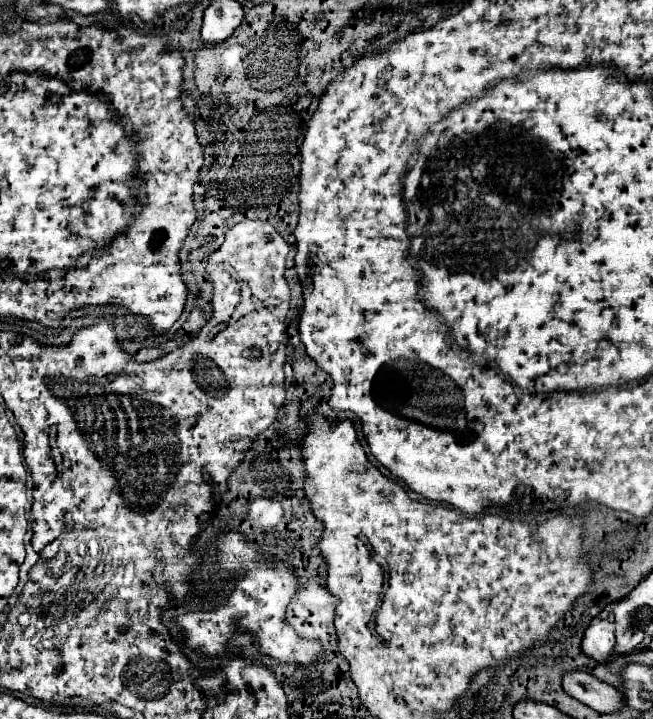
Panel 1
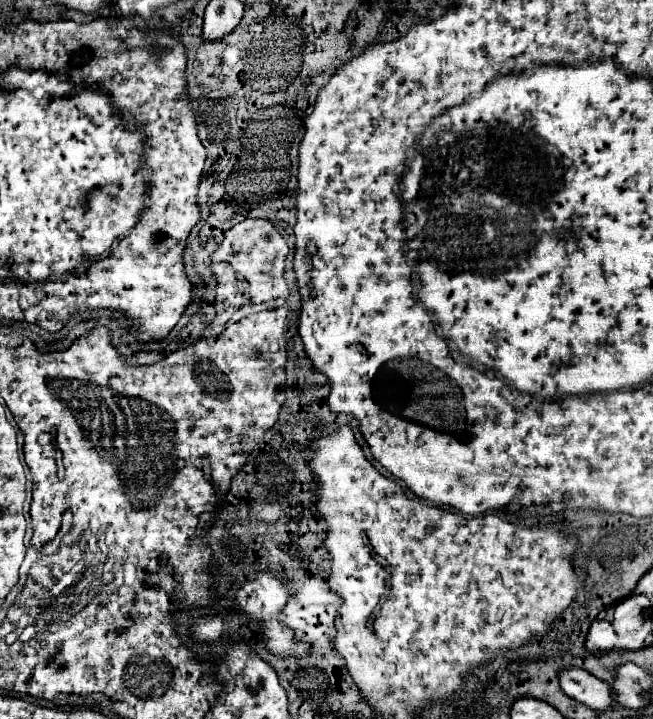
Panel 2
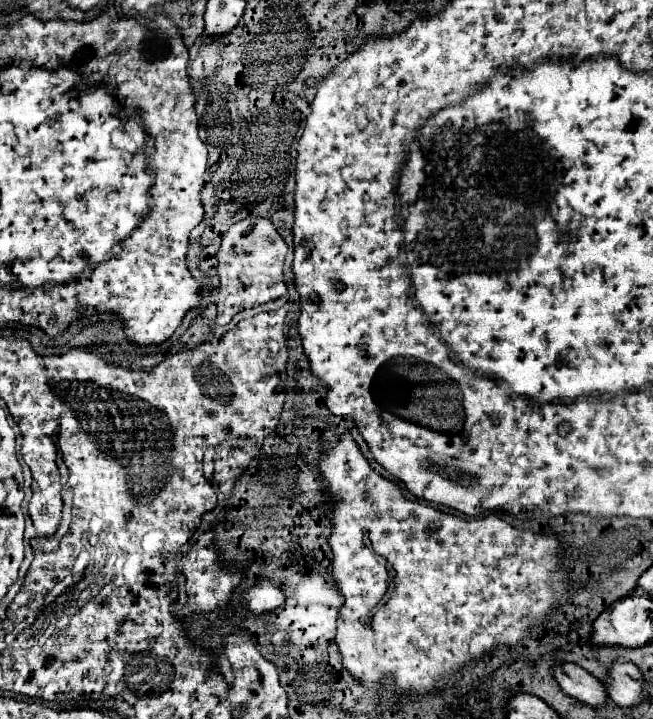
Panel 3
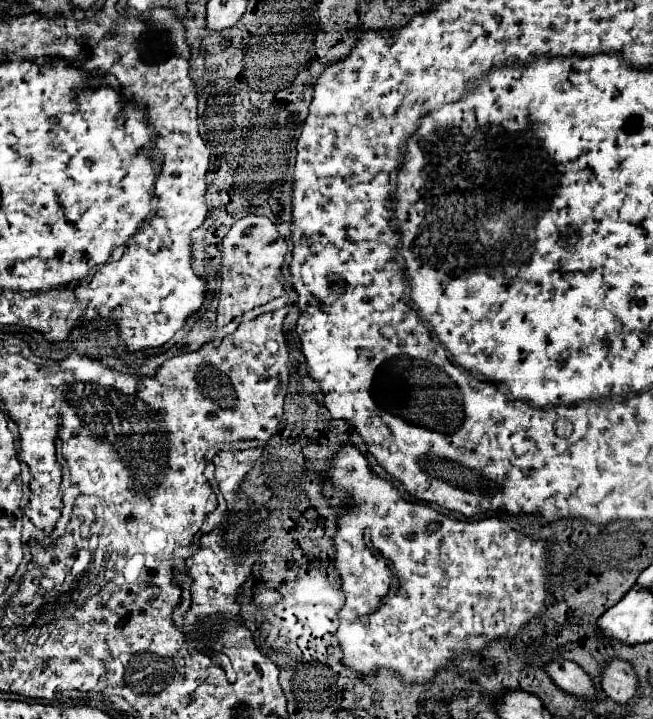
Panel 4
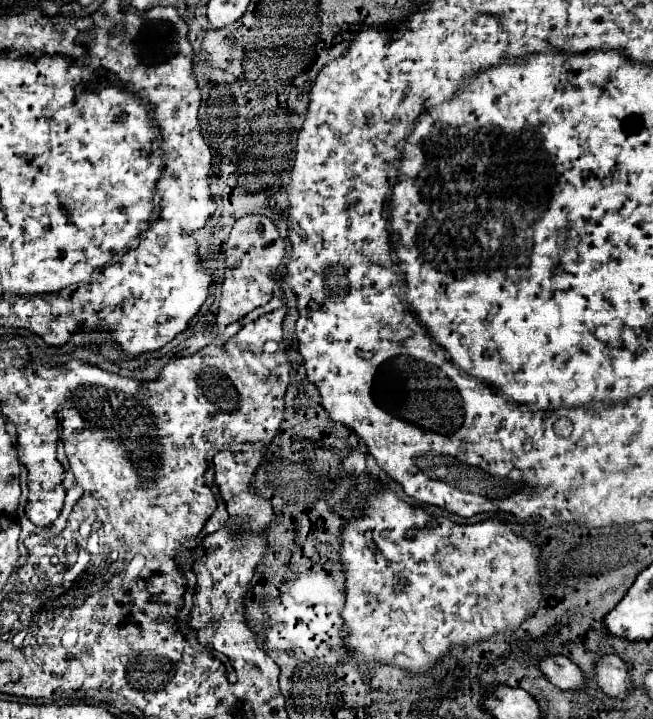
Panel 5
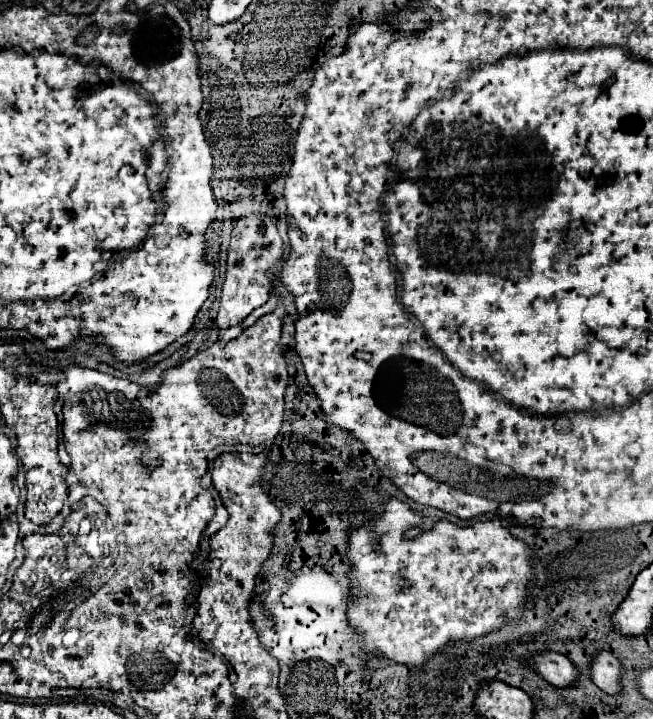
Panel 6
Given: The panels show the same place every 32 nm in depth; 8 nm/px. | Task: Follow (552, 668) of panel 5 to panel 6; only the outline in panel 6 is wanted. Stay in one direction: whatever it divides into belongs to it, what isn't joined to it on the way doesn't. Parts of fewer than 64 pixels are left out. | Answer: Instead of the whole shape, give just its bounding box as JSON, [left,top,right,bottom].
[530,654,578,688]

